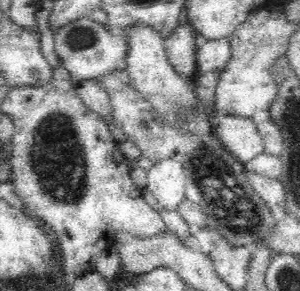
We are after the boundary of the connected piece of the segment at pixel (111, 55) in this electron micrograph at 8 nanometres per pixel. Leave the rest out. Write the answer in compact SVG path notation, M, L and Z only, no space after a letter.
M88 16L64 24L54 32L54 54L62 60L62 66L70 72L70 84L78 84L84 80L96 80L106 74L112 74L114 70L124 66L124 58L130 52L130 42L126 36L110 36L106 26L100 26L92 22Z

